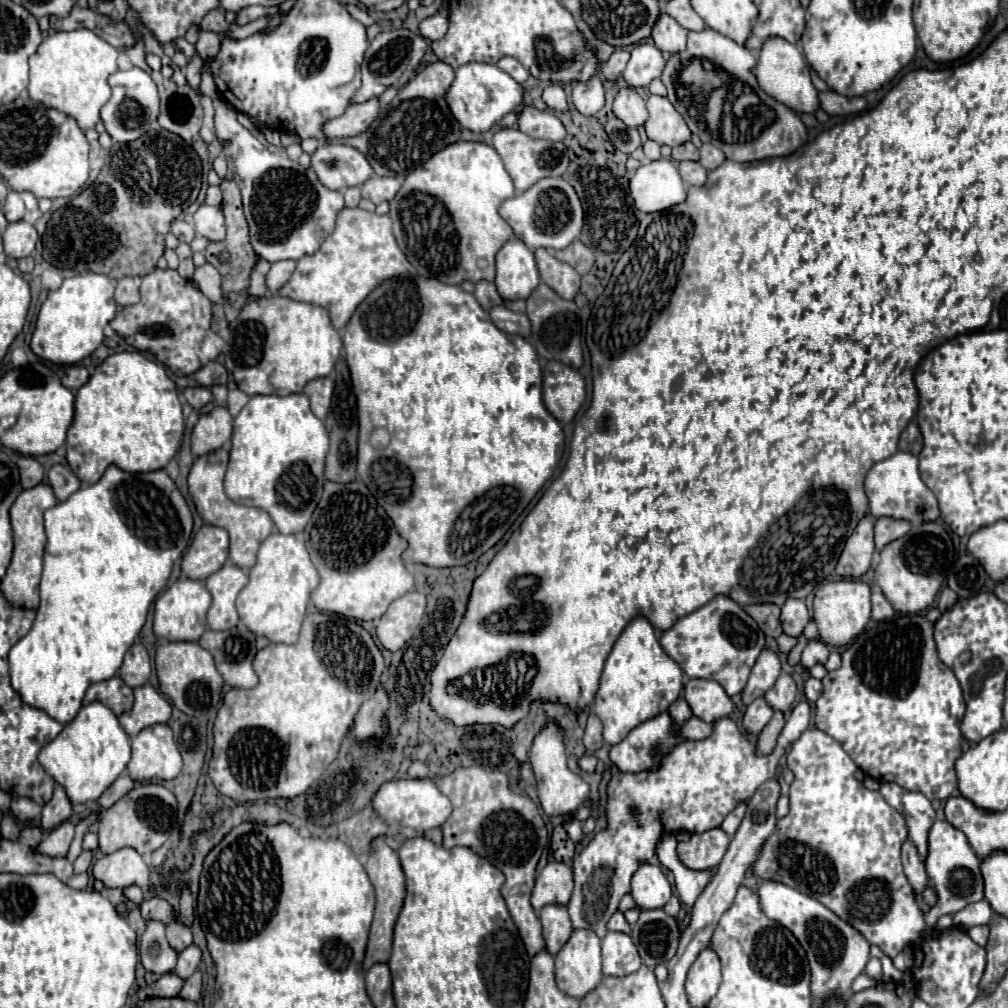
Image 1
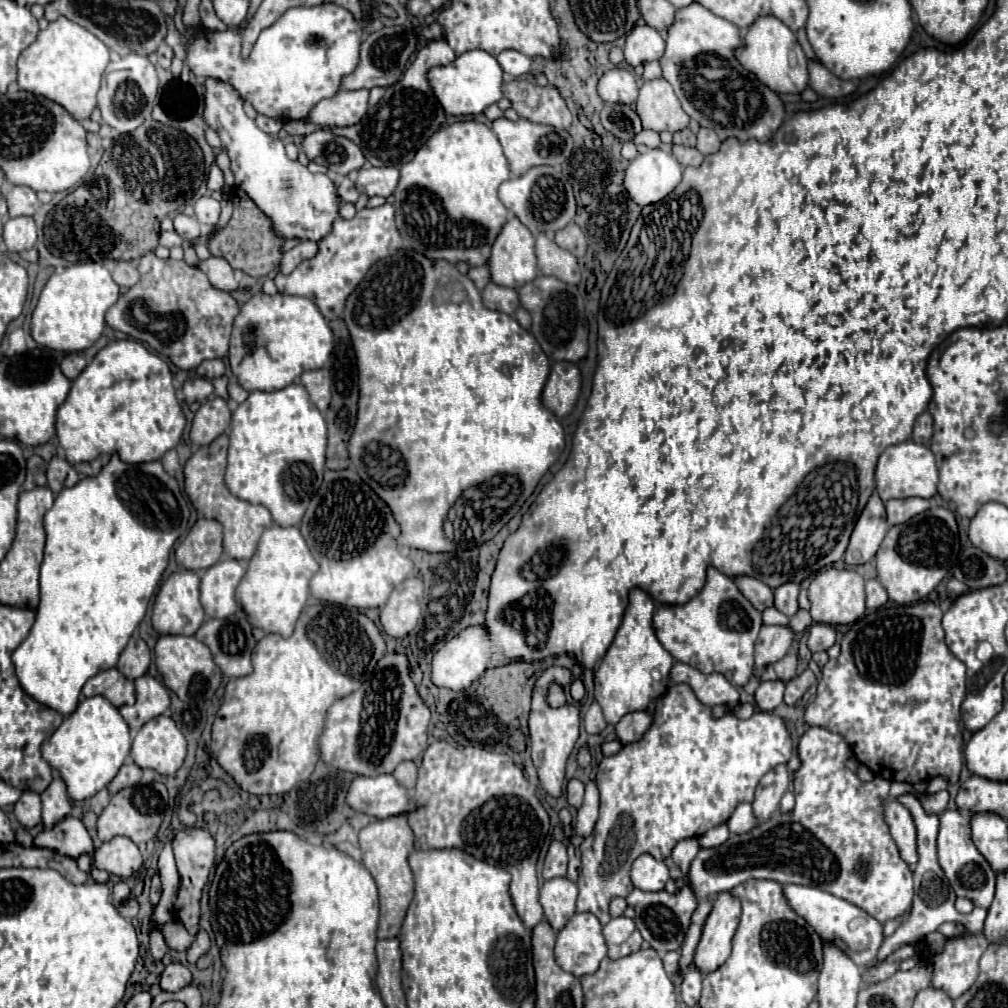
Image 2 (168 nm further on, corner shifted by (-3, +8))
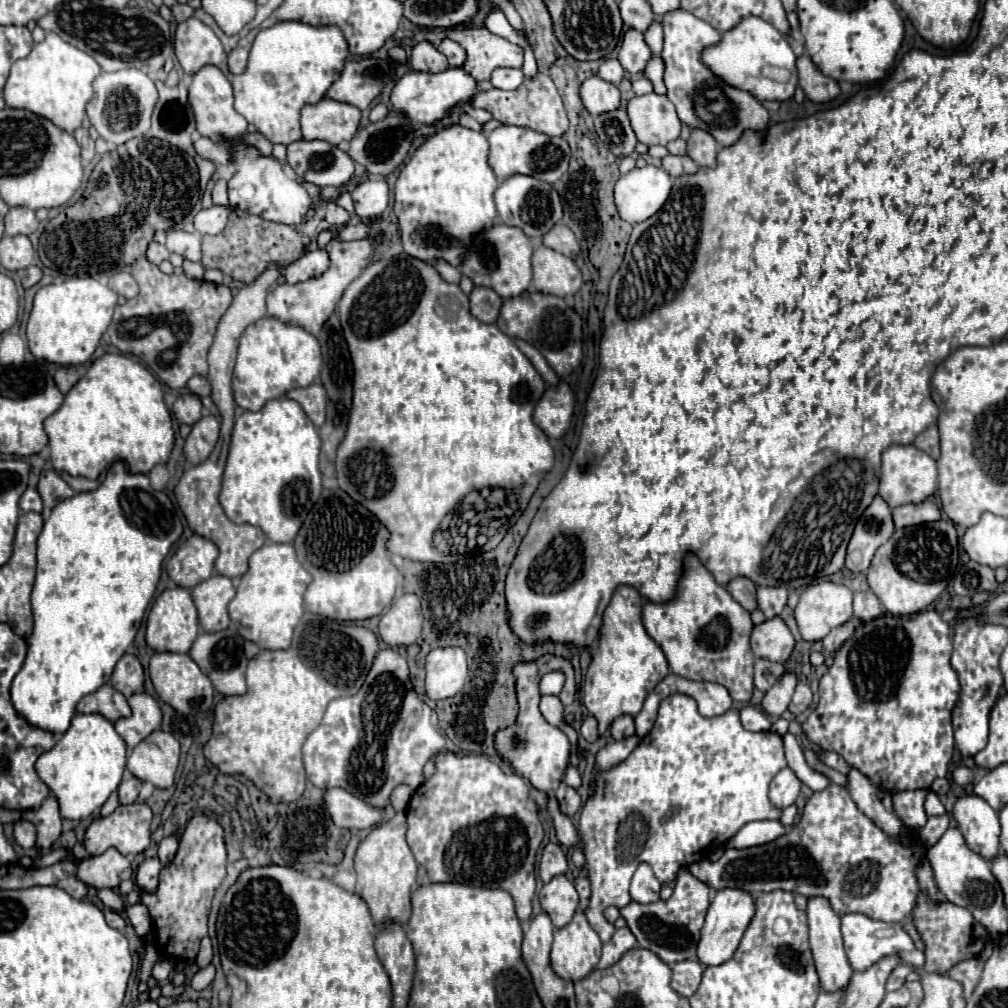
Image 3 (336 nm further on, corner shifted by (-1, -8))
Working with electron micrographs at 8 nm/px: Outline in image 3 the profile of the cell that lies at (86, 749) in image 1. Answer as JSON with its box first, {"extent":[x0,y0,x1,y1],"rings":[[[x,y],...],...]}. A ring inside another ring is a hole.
{"extent":[36,714,126,820],"rings":[[[76,714],[60,742],[36,760],[40,780],[52,790],[60,804],[60,816],[82,820],[92,816],[118,788],[126,768],[126,744],[112,722],[100,714]]]}

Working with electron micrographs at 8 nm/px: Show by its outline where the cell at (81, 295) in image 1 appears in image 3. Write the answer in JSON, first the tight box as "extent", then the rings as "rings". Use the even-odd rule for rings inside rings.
{"extent":[26,276,118,366],"rings":[[[90,276],[42,286],[34,296],[34,306],[26,326],[30,352],[40,360],[48,360],[60,366],[88,362],[112,320],[116,298],[118,296],[114,290]]]}

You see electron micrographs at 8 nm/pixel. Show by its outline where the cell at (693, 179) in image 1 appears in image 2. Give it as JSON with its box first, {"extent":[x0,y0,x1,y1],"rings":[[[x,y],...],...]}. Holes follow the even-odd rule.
{"extent":[674,146,704,168],"rings":[[[674,146],[674,156],[678,158],[678,162],[686,168],[686,166],[694,166],[698,168],[704,160],[704,156],[696,150],[696,148],[688,148],[688,146]]]}

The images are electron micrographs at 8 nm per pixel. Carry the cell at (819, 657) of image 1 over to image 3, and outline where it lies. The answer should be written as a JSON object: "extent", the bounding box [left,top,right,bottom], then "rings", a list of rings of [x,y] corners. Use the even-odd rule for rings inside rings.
{"extent":[822,618,862,654],"rings":[[[852,618],[850,622],[846,622],[846,624],[834,628],[834,630],[822,640],[824,652],[826,652],[826,654],[834,654],[834,652],[836,652],[852,634],[854,634],[854,630],[856,630],[860,624],[862,624],[860,618]]]}

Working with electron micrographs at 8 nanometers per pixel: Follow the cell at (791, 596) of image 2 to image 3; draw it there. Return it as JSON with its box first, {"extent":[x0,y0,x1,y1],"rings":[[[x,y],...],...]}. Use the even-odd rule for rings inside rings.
{"extent":[756,586,788,618],"rings":[[[756,586],[756,600],[758,608],[764,612],[766,618],[778,616],[782,608],[786,606],[788,590],[786,588],[774,588],[774,586]]]}

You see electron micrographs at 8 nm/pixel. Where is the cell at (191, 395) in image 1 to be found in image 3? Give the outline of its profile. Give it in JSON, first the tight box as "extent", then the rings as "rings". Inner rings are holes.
{"extent":[172,394,202,426],"rings":[[[182,394],[172,406],[172,412],[180,424],[192,426],[202,416],[202,402],[194,394]]]}

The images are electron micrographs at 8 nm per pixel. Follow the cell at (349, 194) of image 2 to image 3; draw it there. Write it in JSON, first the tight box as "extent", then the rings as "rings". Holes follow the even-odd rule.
{"extent":[326,202,350,226],"rings":[[[332,202],[326,206],[326,222],[330,226],[344,226],[348,220],[350,220],[350,214],[344,208],[340,208],[338,204]]]}

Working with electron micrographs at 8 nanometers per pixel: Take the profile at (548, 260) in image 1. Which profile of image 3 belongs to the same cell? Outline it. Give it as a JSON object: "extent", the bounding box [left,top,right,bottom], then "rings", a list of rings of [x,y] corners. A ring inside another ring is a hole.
{"extent":[532,246,582,296],"rings":[[[538,246],[532,256],[532,284],[542,294],[572,296],[580,290],[582,274],[576,262],[552,248]]]}

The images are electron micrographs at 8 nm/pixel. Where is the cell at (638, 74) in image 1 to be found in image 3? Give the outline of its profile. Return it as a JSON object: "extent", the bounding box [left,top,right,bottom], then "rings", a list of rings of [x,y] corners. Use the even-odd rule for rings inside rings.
{"extent":[618,28,652,74],"rings":[[[630,28],[630,30],[624,34],[622,46],[620,46],[620,52],[618,52],[620,64],[622,64],[630,74],[644,72],[650,54],[652,54],[652,52],[650,52],[650,48],[644,44],[642,32]]]}

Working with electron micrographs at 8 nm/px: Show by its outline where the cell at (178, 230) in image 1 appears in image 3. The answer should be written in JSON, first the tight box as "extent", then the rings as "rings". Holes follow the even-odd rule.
{"extent":[166,230,202,262],"rings":[[[170,230],[166,236],[166,248],[192,262],[200,262],[200,244],[202,244],[202,236],[198,232],[190,234],[182,230]]]}

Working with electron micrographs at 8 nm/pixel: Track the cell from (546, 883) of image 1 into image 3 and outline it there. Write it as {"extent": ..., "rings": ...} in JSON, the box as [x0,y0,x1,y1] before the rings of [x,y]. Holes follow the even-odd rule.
{"extent":[540,842,568,882],"rings":[[[548,842],[542,850],[542,858],[540,858],[540,878],[544,882],[552,880],[552,876],[556,874],[564,874],[568,870],[568,862],[566,862],[566,854],[562,852],[560,844],[552,844]]]}

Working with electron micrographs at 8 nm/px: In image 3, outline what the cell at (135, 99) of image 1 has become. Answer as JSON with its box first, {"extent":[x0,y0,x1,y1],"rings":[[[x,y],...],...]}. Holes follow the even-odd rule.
{"extent":[86,68,158,144],"rings":[[[138,68],[100,72],[92,86],[94,86],[94,96],[86,106],[86,114],[104,140],[114,144],[124,144],[130,138],[142,136],[150,128],[150,116],[158,100],[158,92],[148,74],[144,74]]]}

